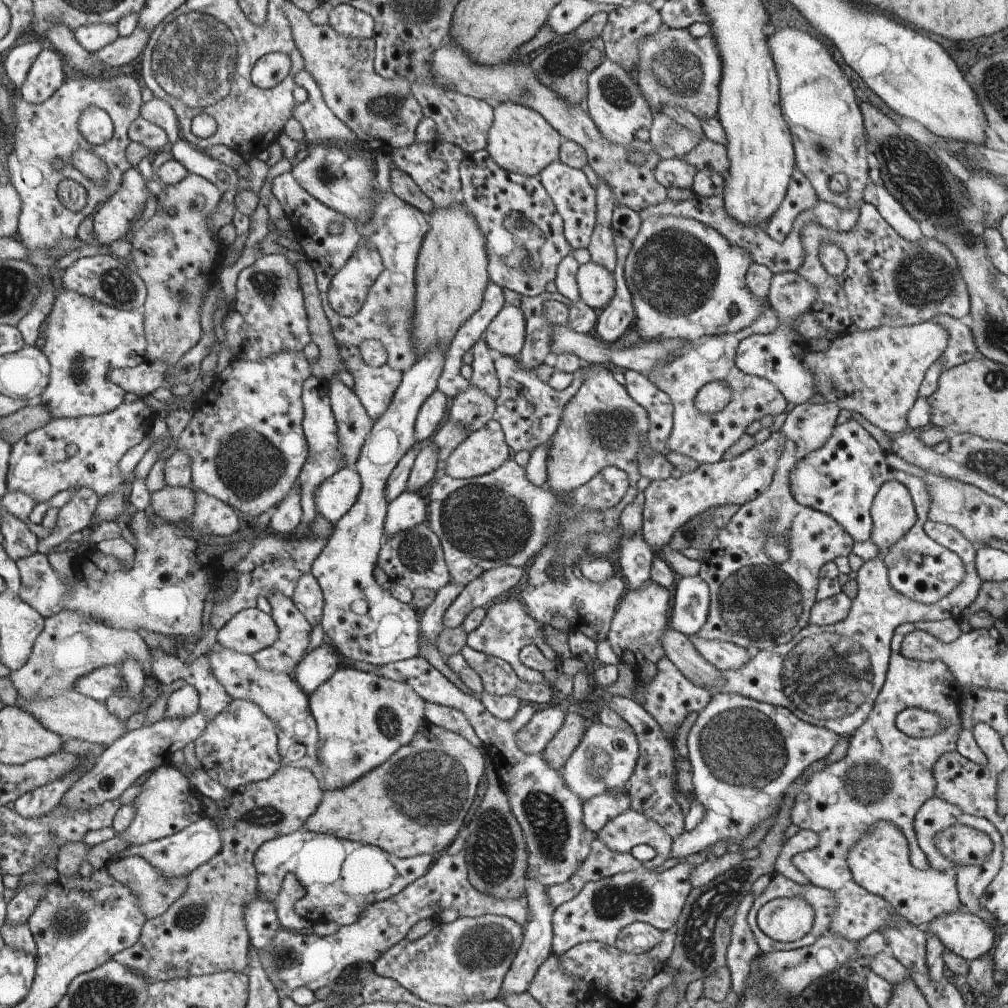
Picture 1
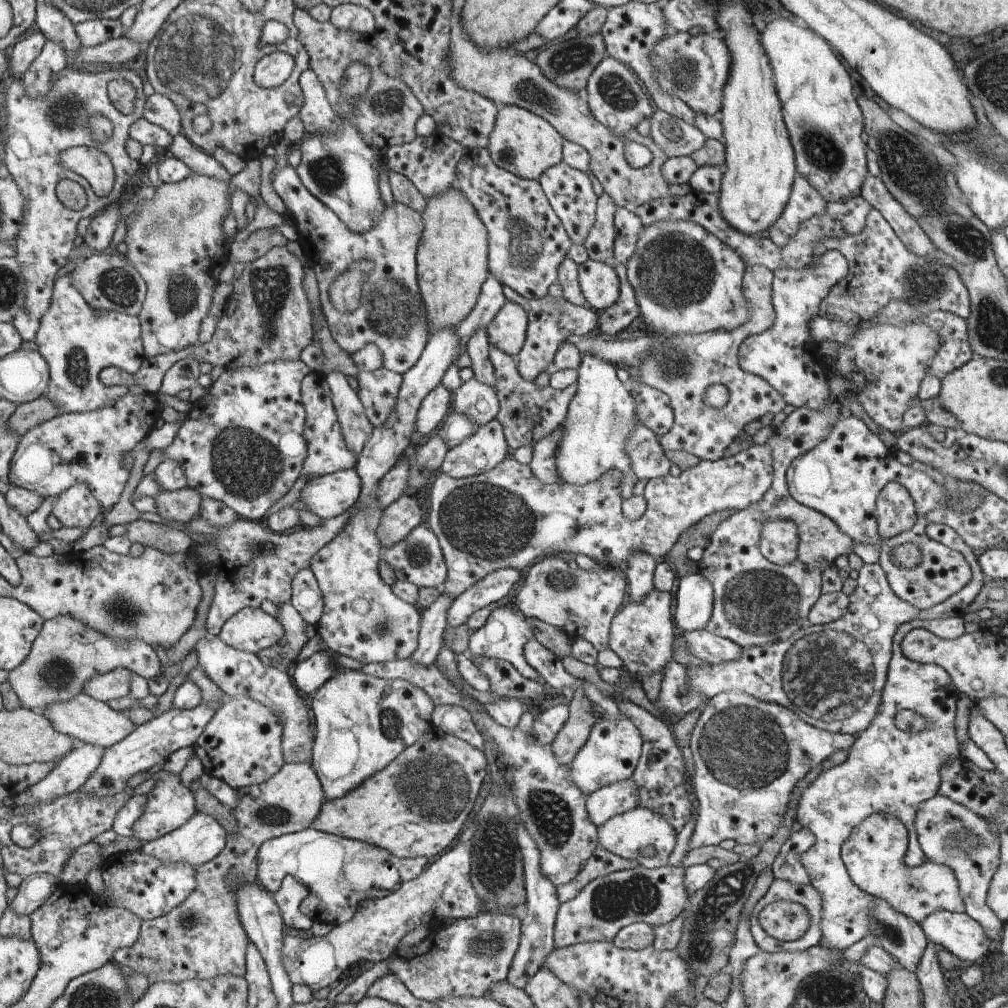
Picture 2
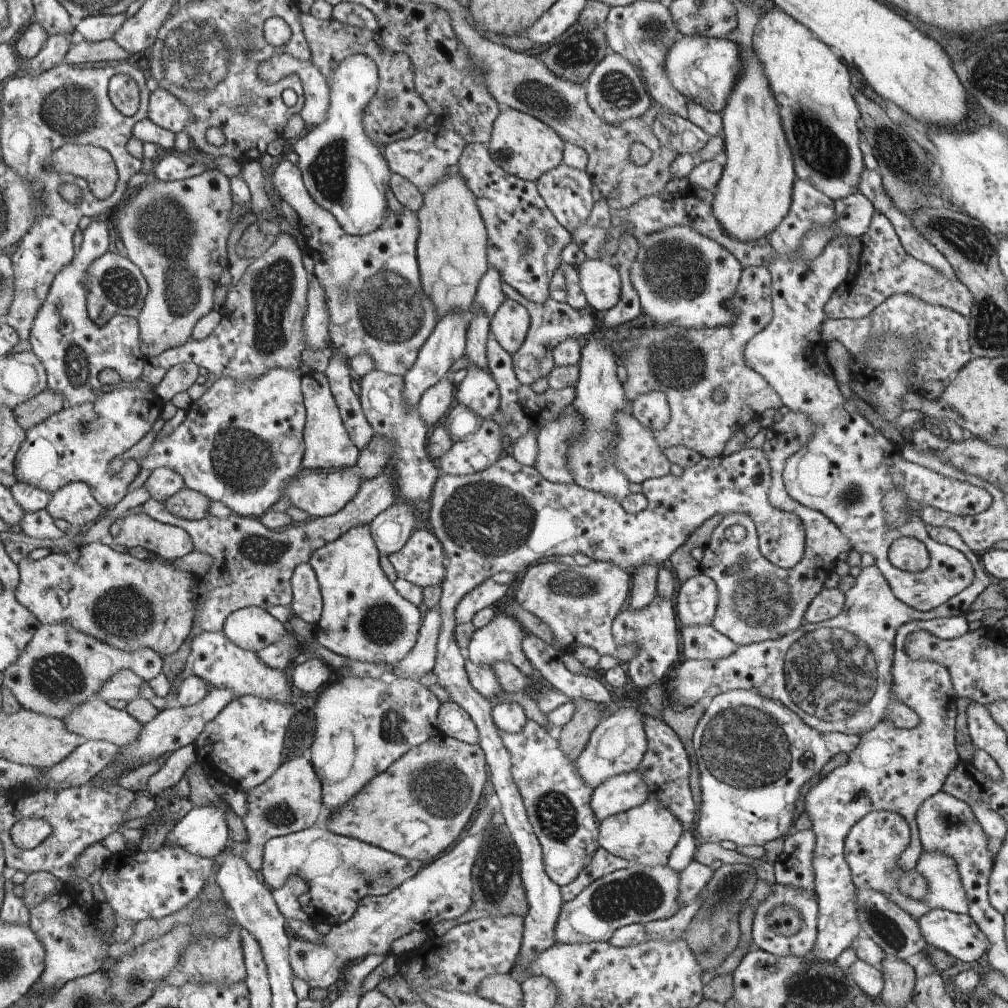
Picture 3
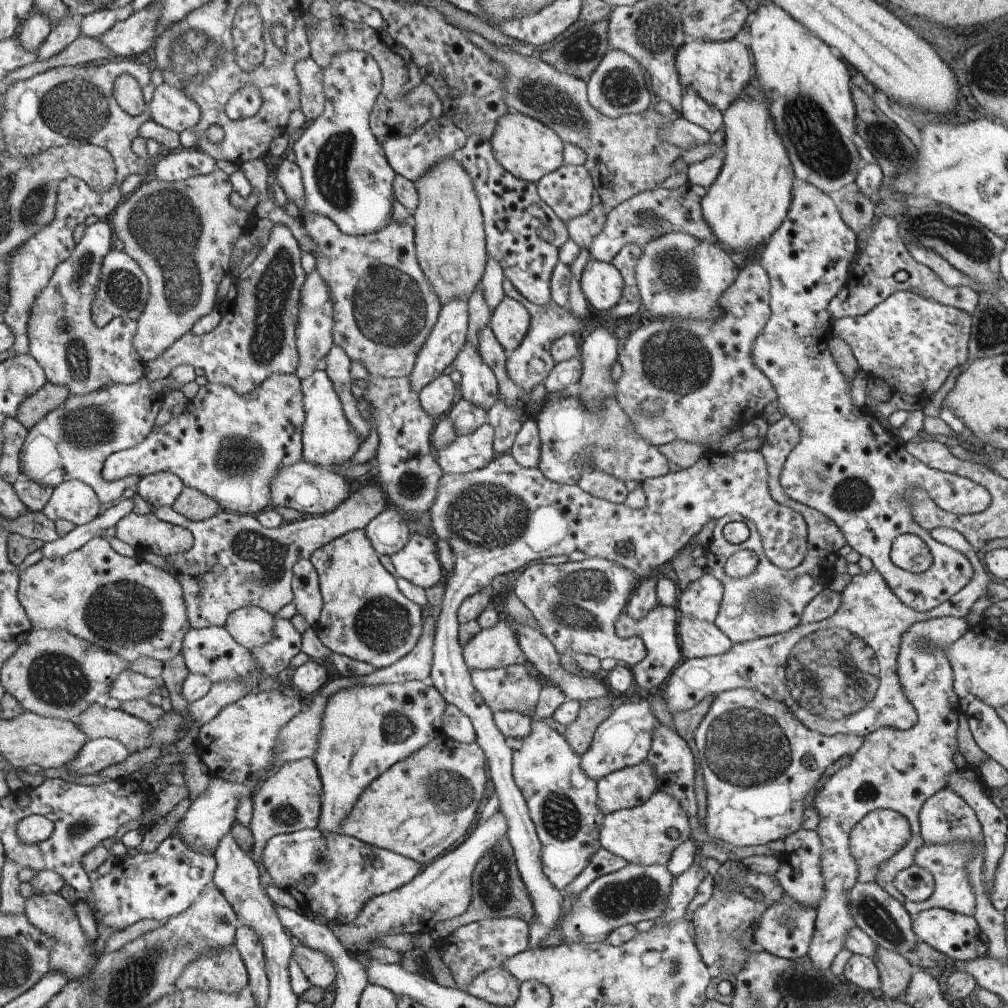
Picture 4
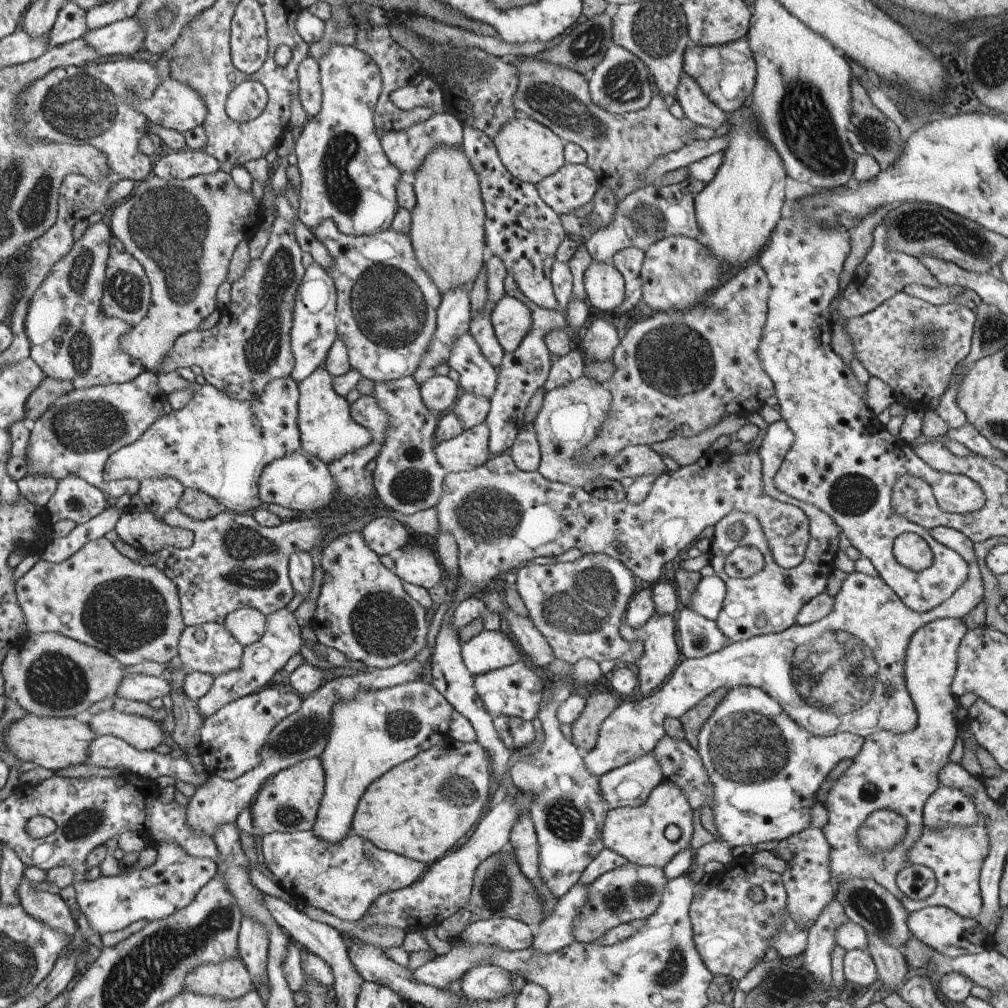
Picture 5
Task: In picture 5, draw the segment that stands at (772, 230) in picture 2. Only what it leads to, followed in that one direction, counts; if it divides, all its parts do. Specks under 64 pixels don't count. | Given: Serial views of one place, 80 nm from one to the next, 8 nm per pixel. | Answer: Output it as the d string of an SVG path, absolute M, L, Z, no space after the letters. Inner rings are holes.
M786 179L786 198L782 208L783 217L778 220L769 243L760 253L759 264L766 271L770 284L768 314L764 323L761 341L757 353L764 372L772 379L778 398L779 413L792 429L795 439L787 452L784 462L776 471L776 488L800 502L817 506L840 526L851 542L863 556L874 564L882 580L900 597L900 600L914 612L925 613L944 600L948 600L967 581L968 563L947 545L938 542L924 527L895 514L891 496L894 483L904 474L912 474L925 480L932 487L938 505L947 513L973 513L979 511L987 496L982 487L971 478L956 473L934 470L926 464L915 450L900 440L892 437L887 429L876 419L876 415L867 405L867 392L856 379L853 369L844 364L830 345L832 340L831 302L840 292L840 274L843 264L850 254L850 234L847 226L834 226L832 230L808 222L802 214L800 200L819 192L811 184ZM902 531L919 534L929 544L933 552L933 563L923 571L913 571L902 566L893 555L893 542Z

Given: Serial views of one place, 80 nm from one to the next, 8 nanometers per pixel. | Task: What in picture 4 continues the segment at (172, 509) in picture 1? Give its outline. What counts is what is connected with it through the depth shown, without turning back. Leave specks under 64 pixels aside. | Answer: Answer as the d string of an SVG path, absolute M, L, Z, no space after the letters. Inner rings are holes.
M186 487L181 496L172 504L178 514L192 521L204 521L221 511L218 502L201 491Z

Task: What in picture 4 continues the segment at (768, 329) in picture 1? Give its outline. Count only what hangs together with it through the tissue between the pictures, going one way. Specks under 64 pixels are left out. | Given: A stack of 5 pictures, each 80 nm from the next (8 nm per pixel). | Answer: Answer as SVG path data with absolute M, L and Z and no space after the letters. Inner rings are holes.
M751 263L742 267L736 276L736 281L732 282L730 286L726 288L720 294L720 300L718 300L718 306L722 309L722 316L718 316L716 320L669 320L669 318L658 317L653 322L648 324L642 324L638 330L632 332L628 338L623 340L617 351L617 363L624 368L621 379L616 380L616 399L619 406L624 410L626 415L630 418L634 427L634 432L644 438L646 442L655 445L656 447L668 444L674 440L686 440L686 442L698 442L698 444L704 444L706 451L717 452L716 444L724 438L724 436L737 427L743 427L748 424L750 419L761 417L764 414L764 409L768 404L776 402L778 396L776 390L773 388L772 382L764 375L764 372L754 364L752 360L752 346L754 346L754 340L760 336L766 322L770 319L771 308L769 306L770 301L770 282L766 270L761 264ZM645 400L652 400L652 402L660 402L662 404L662 412L658 416L648 416L642 412L642 402Z

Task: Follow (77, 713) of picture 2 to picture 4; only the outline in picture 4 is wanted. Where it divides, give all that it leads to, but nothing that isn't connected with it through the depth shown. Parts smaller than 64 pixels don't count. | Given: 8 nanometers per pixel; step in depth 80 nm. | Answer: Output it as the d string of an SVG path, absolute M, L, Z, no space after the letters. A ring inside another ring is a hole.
M102 701L94 703L74 720L78 728L86 732L88 739L107 737L122 742L129 753L143 751L153 745L153 726L124 710L110 710Z

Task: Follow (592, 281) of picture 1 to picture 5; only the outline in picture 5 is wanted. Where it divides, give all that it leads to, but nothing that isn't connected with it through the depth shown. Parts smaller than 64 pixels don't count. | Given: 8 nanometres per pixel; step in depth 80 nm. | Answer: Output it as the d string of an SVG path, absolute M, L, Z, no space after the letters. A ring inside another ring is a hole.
M592 261L584 272L585 291L588 294L587 302L600 310L612 312L620 306L626 298L625 280L620 271L608 262Z

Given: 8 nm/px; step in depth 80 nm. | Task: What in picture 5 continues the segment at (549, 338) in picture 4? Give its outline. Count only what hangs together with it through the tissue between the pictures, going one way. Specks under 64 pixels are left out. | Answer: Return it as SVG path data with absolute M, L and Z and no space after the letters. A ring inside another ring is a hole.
M507 272L504 279L505 291L511 297L520 298L529 307L532 314L532 328L525 340L521 342L514 352L505 353L501 360L501 376L498 377L497 392L490 398L491 409L485 423L492 431L489 436L489 449L493 455L501 455L508 452L513 445L516 435L525 425L524 413L532 395L545 385L549 370L552 366L551 353L545 343L545 336L554 329L566 328L569 325L566 313L562 310L550 310L542 308L533 302L529 302L518 288L512 272Z

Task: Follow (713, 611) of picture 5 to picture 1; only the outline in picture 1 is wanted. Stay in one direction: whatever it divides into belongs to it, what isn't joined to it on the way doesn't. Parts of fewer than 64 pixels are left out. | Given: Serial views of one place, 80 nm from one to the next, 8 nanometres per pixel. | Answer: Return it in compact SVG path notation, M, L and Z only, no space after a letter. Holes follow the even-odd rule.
M700 575L691 577L679 577L678 584L674 587L677 590L674 597L673 615L674 622L672 626L682 634L692 635L697 634L697 630L702 628L706 622L709 613L709 604L711 601L709 586L700 578Z

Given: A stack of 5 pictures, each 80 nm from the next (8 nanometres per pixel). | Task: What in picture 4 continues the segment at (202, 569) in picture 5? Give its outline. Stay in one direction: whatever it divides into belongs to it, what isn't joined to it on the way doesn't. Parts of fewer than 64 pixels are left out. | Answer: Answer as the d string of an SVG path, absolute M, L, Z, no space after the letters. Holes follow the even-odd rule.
M377 482L376 484L357 486L352 496L342 502L341 506L338 506L338 509L333 512L323 516L306 518L306 520L285 522L279 528L274 529L262 526L254 515L242 515L232 511L221 510L214 517L204 521L188 520L178 514L174 508L166 506L153 508L152 513L161 521L188 529L194 536L194 546L191 550L182 552L182 554L164 556L164 558L167 565L174 565L174 567L167 568L166 572L173 574L174 578L177 578L178 582L182 584L182 598L186 603L189 623L194 629L202 629L206 626L224 627L230 614L243 607L256 606L266 610L272 616L280 613L284 606L293 602L294 564L300 558L310 559L318 549L322 549L336 538L342 537L352 530L365 529L375 517L378 517L378 514L382 513L386 505L389 505L388 498Z

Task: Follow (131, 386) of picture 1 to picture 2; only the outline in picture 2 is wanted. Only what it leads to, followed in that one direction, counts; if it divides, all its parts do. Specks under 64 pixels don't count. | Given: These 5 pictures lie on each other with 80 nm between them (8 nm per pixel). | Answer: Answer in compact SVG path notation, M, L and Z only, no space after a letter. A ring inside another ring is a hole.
M276 246L265 256L245 264L242 276L232 284L236 296L236 310L232 316L224 314L219 319L216 332L207 344L194 344L179 352L168 352L156 357L146 357L136 374L128 374L115 367L106 368L100 380L106 387L142 385L145 393L159 393L165 373L190 354L196 362L223 366L230 370L254 368L268 362L300 360L301 352L312 343L312 320L308 294L304 290L304 268L299 259L286 246Z

